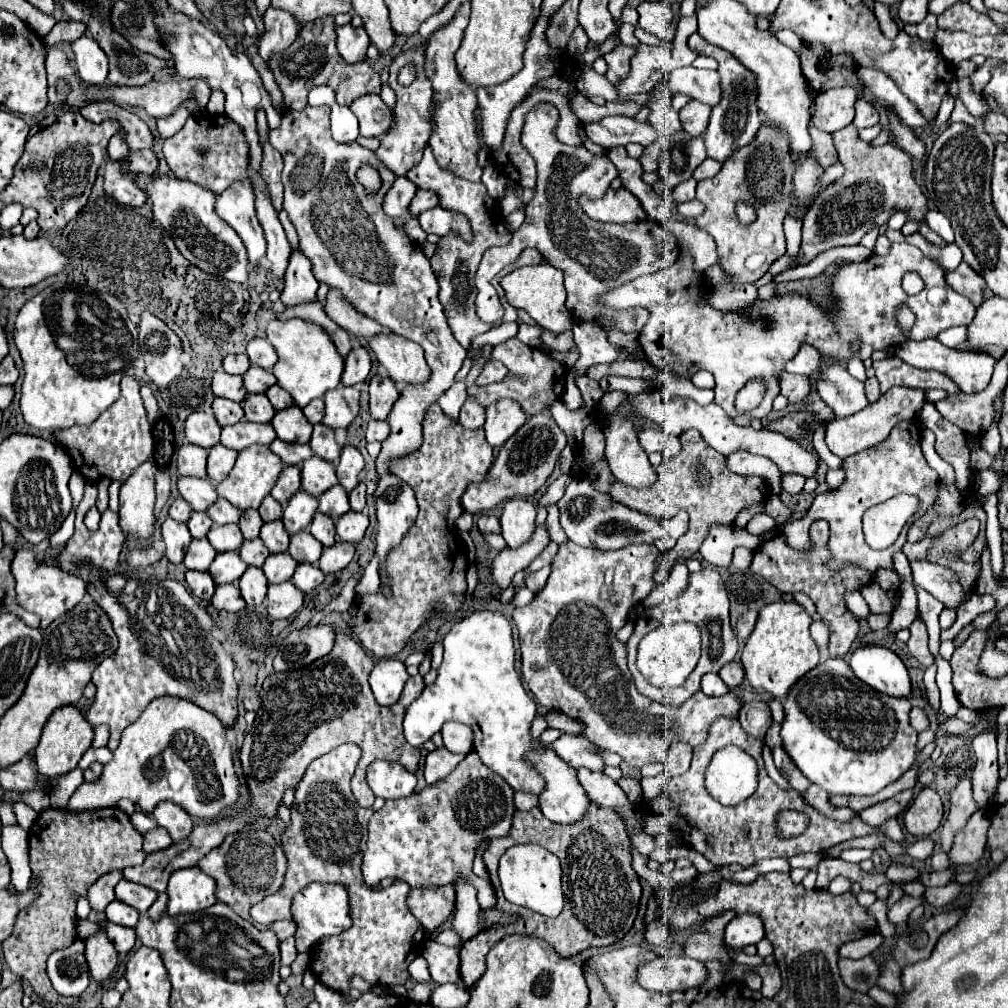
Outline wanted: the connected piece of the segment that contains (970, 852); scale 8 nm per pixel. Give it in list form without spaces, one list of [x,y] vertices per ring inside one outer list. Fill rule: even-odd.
[[[985,809],[975,811],[967,825],[955,833],[953,845],[949,849],[949,861],[959,865],[959,863],[975,863],[983,851],[985,851],[985,841],[987,841],[987,829],[989,829],[989,817]]]

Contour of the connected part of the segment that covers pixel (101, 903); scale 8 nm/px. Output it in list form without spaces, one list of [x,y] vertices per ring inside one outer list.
[[[115,869],[115,871],[109,871],[109,873],[101,875],[101,877],[89,887],[87,899],[89,899],[93,911],[99,911],[99,913],[105,911],[105,907],[115,899],[115,885],[117,885],[121,879],[123,879],[123,873]]]

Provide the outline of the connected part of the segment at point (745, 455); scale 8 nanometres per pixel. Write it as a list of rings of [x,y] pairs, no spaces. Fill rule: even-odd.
[[[737,449],[731,455],[727,455],[727,467],[739,475],[761,477],[765,481],[765,485],[769,487],[771,495],[779,495],[779,491],[781,491],[781,473],[779,473],[779,467],[775,467],[771,463],[771,459]]]

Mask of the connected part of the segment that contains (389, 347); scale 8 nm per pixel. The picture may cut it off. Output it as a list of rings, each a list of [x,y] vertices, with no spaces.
[[[379,333],[369,339],[369,347],[377,361],[387,367],[393,381],[403,383],[423,383],[427,379],[427,363],[421,345],[407,341],[395,333]]]

